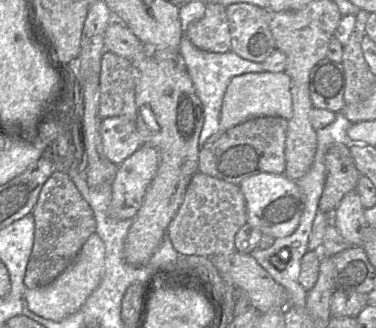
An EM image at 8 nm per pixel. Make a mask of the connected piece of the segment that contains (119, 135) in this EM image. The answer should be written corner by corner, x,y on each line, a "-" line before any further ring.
120,116
104,118
100,134
106,157
117,166
142,146
135,120

